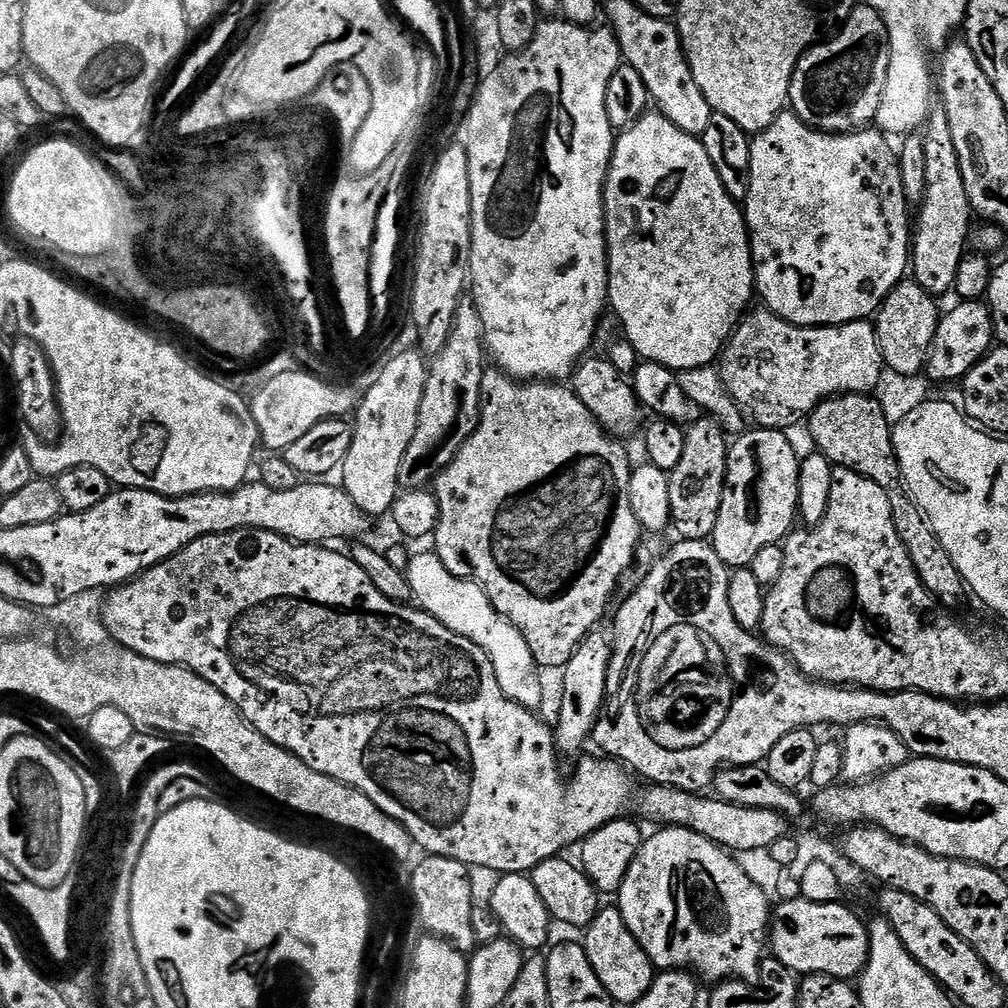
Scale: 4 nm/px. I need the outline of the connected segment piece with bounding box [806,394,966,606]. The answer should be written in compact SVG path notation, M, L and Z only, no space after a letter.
M849 394L846 396L831 396L829 400L824 400L816 407L806 421L808 436L813 440L815 451L820 452L833 464L842 468L849 468L884 488L886 498L890 498L890 514L894 514L894 530L898 530L898 538L902 538L902 546L910 554L910 562L914 562L914 570L918 578L932 591L933 596L945 605L951 606L960 595L965 595L966 585L963 578L958 574L958 566L954 566L950 554L946 554L946 546L938 542L938 534L934 534L934 526L930 526L930 518L918 506L918 502L908 492L908 487L904 484L904 475L900 469L900 463L894 450L892 441L892 430L894 424L887 420L887 415L883 413L877 397L872 394Z

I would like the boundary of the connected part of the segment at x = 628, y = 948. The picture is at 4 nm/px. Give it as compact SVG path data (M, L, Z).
M601 907L583 936L586 958L590 958L590 966L594 966L594 974L598 974L598 982L602 982L609 998L617 1005L635 1006L646 994L646 990L650 990L654 969L638 938L630 934L630 926L626 926L619 907Z

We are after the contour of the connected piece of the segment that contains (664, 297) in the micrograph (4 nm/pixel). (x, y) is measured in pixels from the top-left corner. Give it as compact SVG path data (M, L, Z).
M655 110L645 112L641 120L634 122L634 126L623 129L615 137L612 149L612 165L608 168L608 177L604 183L604 230L608 234L608 303L611 311L621 320L623 339L630 341L634 346L634 350L638 350L641 361L650 364L661 364L675 370L677 373L685 372L691 368L707 368L715 365L720 353L724 351L724 345L727 344L733 332L736 331L737 324L744 319L746 313L749 311L750 305L748 303L751 302L752 296L754 300L756 274L752 271L752 246L748 243L748 225L744 223L744 214L741 205L737 201L732 200L730 194L726 194L726 186L722 186L722 178L718 178L718 170L714 170L714 162L710 162L710 154L706 154L703 143L697 137L678 130L678 126L674 126L674 122L670 122L664 115Z

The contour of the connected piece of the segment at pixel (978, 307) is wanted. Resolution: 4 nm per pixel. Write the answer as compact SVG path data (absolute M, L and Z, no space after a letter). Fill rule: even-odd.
M960 300L956 302L949 312L945 311L940 318L940 325L936 328L932 348L928 352L926 376L932 380L956 380L963 381L965 374L979 362L987 352L992 351L996 331L992 325L992 311L984 300Z

